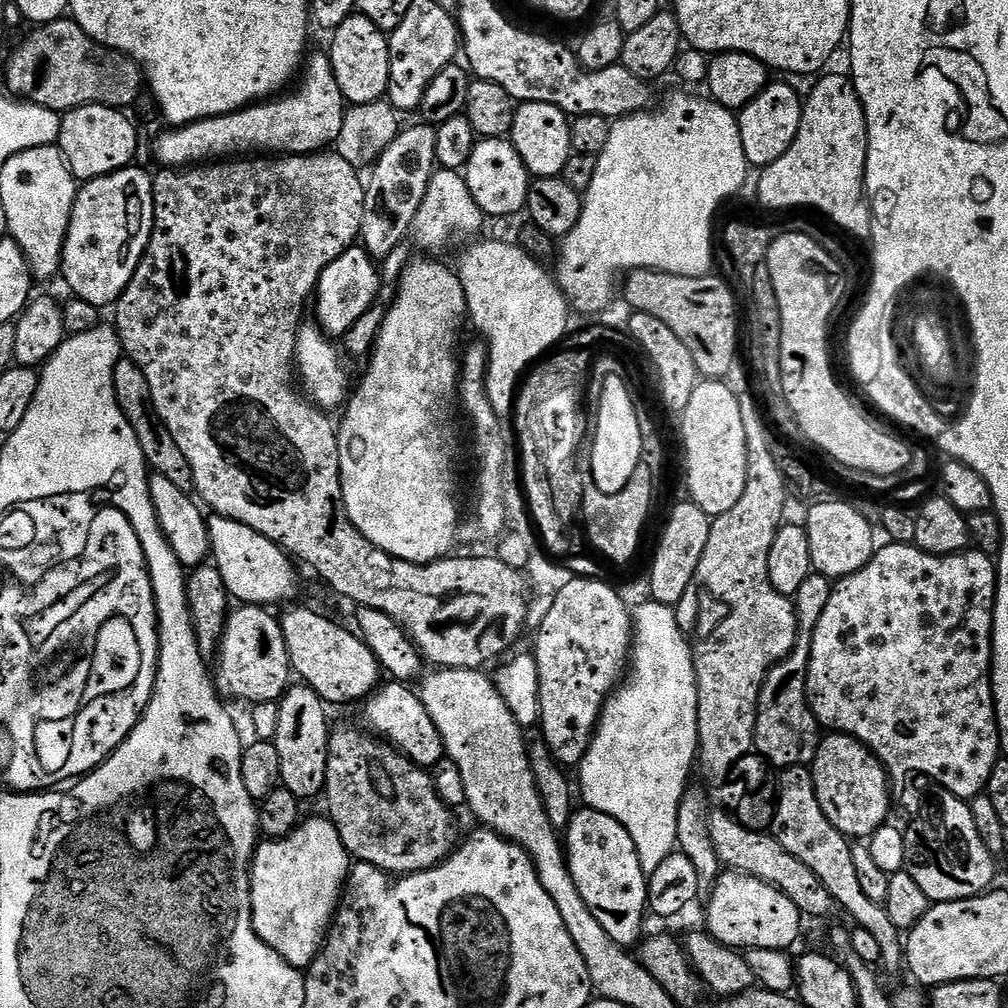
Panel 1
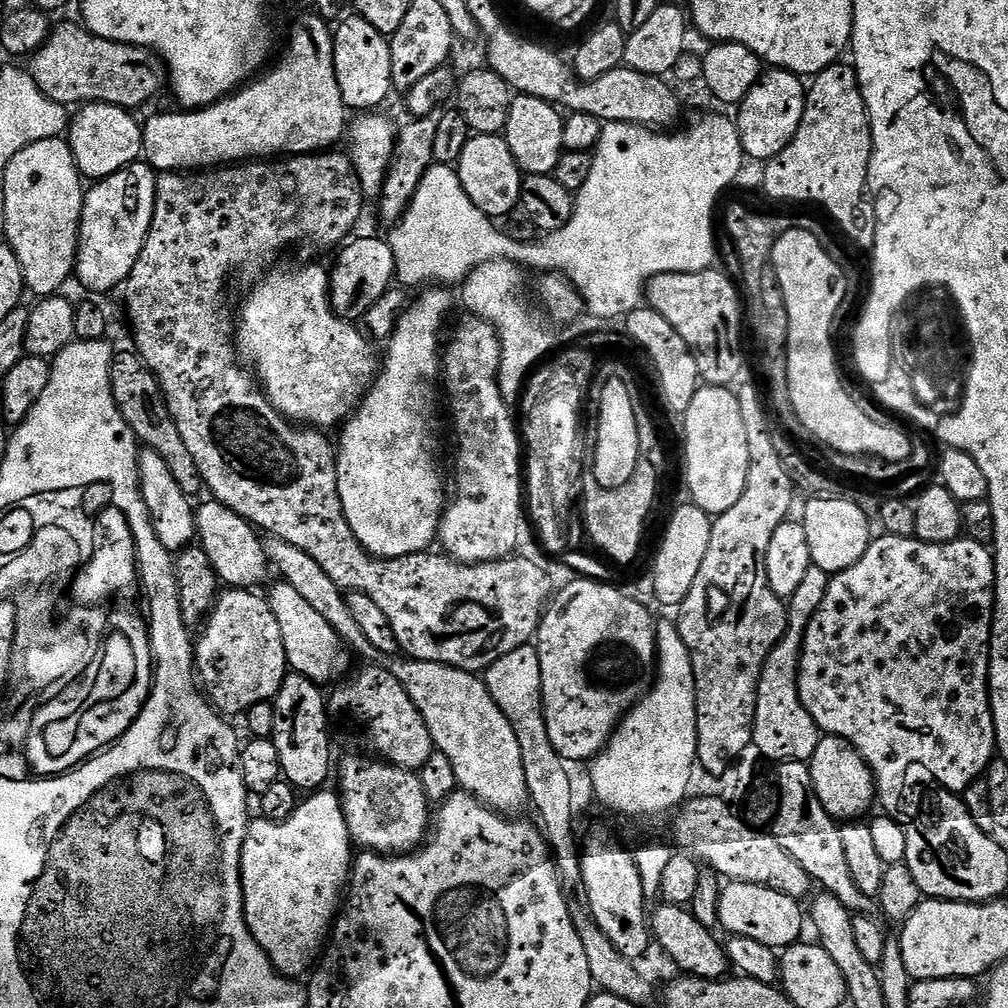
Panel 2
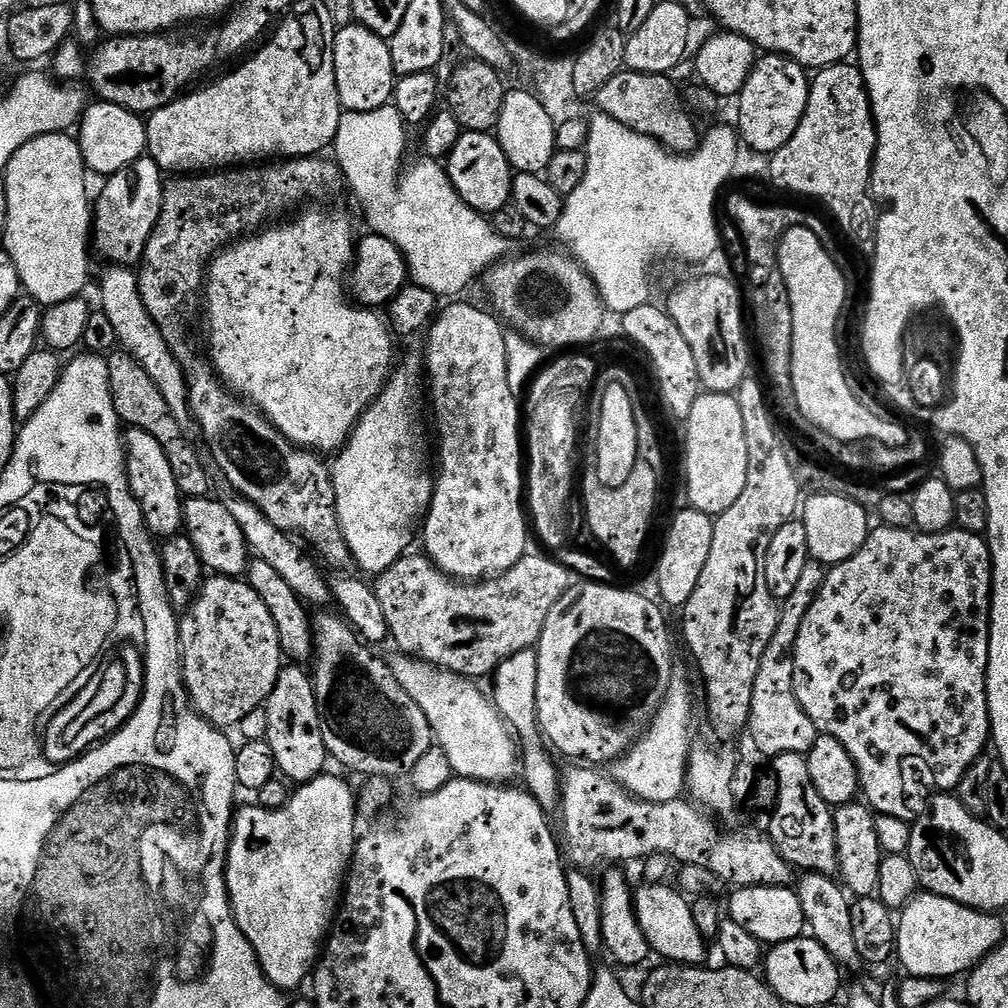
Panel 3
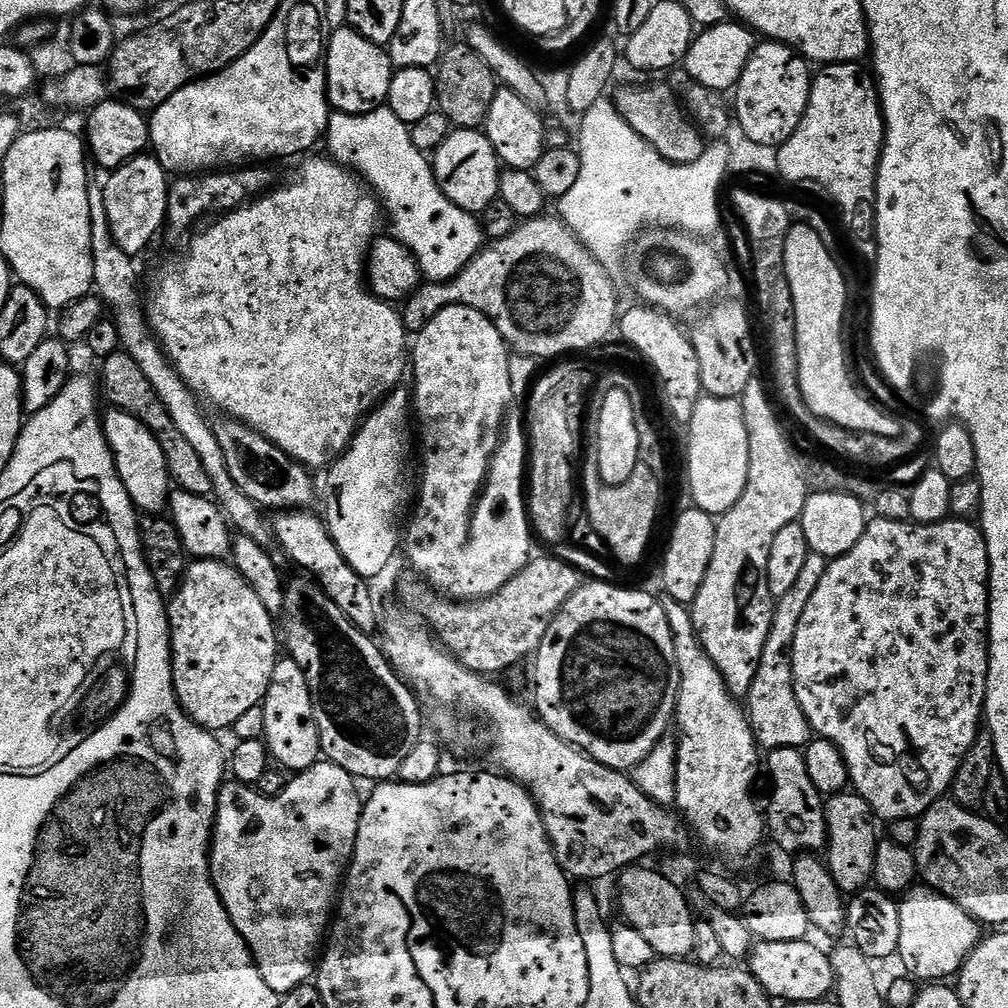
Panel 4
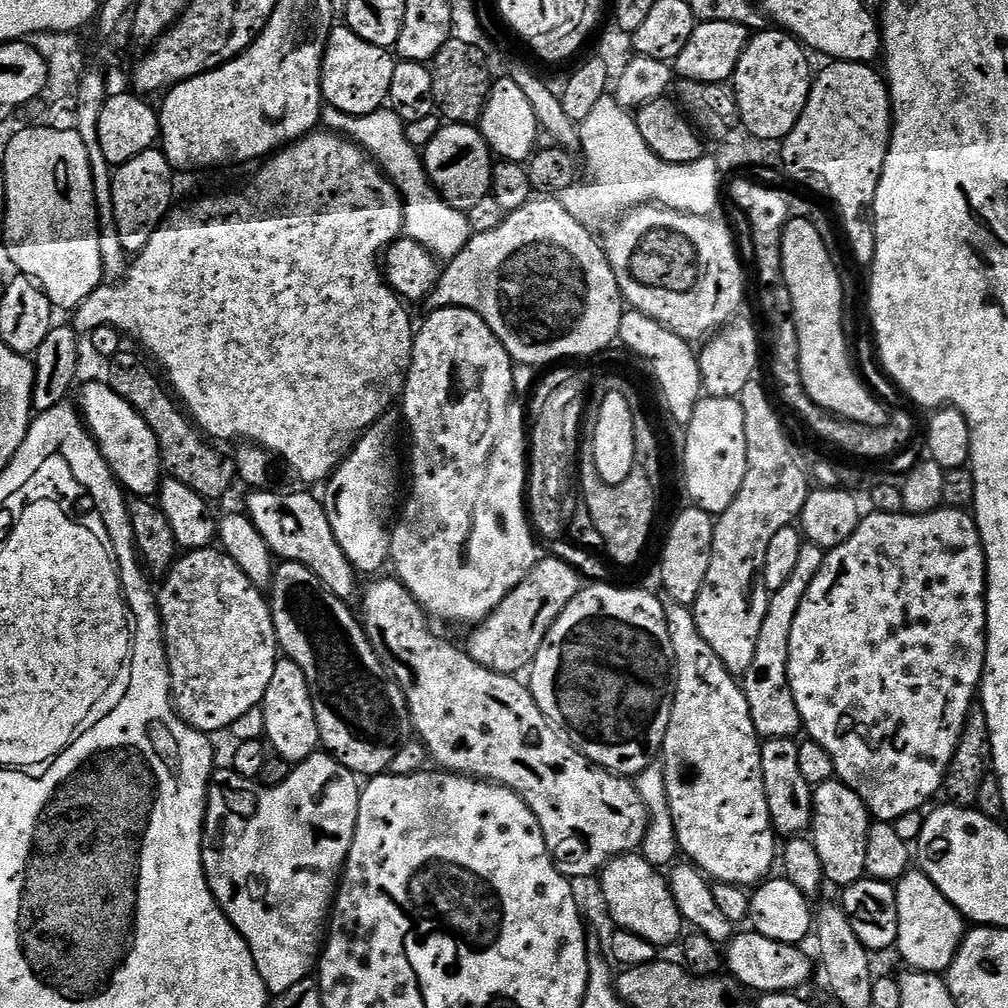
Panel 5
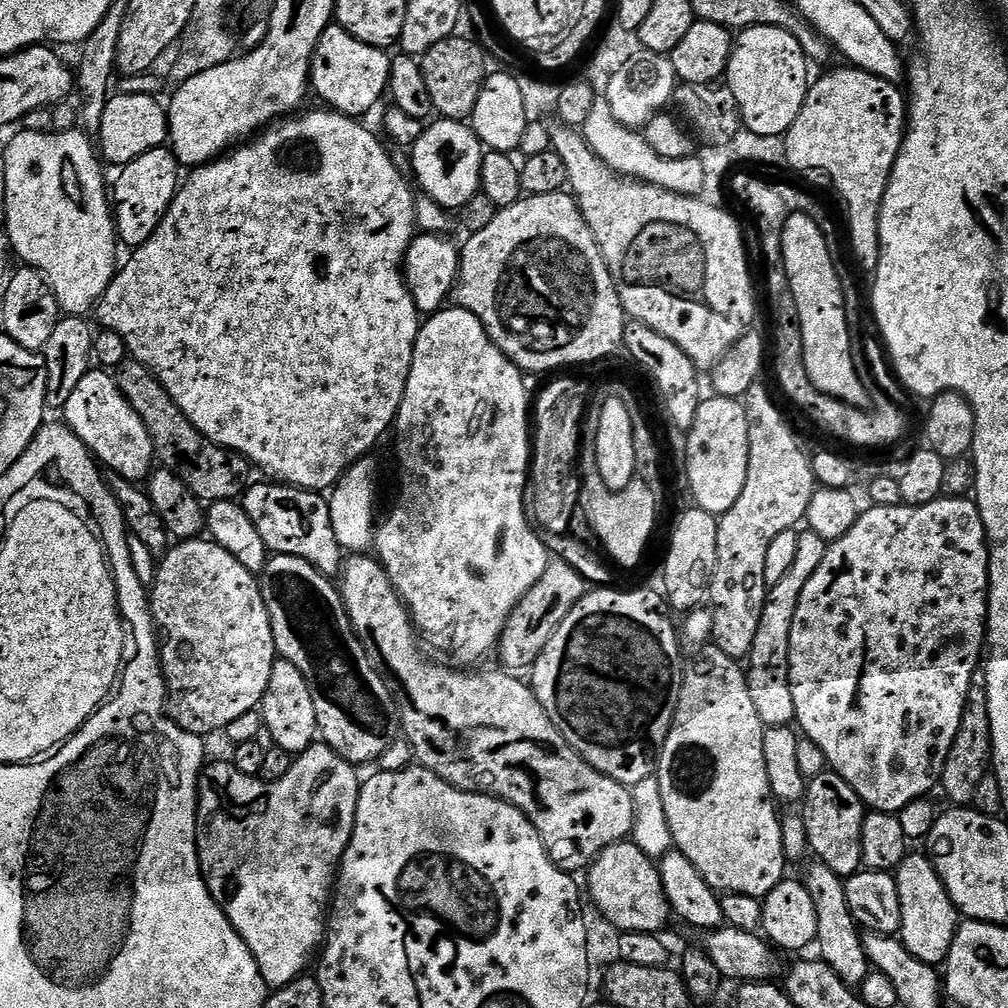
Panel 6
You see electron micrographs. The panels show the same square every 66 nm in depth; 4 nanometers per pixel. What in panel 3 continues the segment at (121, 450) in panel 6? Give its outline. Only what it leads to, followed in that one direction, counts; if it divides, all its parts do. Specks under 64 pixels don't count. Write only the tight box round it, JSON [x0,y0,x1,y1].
[124,428,185,538]

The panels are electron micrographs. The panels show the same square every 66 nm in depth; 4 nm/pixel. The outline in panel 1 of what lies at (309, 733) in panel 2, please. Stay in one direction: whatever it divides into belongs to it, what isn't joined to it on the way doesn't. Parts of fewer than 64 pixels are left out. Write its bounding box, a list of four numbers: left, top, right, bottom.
[274,682,330,800]

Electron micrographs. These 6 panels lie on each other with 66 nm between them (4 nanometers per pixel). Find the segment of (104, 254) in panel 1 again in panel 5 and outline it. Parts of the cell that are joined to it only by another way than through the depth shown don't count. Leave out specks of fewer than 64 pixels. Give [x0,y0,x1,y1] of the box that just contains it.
[112,146,174,253]

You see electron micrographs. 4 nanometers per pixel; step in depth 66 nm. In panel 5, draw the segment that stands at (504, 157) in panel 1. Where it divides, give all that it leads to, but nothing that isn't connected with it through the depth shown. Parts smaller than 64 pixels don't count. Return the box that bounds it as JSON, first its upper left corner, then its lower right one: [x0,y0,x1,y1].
[422,123,494,214]

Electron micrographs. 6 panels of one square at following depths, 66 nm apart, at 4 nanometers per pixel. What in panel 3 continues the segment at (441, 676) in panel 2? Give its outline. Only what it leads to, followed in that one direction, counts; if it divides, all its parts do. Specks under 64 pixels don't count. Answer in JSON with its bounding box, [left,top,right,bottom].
[213,475,518,784]

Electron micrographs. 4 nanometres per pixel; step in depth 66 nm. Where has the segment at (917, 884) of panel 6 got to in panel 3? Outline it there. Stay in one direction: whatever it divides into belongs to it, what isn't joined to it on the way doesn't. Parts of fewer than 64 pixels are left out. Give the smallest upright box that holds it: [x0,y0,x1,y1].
[896,892,1005,980]

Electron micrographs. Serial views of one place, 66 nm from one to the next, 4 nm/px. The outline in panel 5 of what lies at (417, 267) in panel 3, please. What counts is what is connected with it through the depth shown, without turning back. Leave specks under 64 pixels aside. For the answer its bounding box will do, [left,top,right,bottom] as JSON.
[322,106,474,262]

